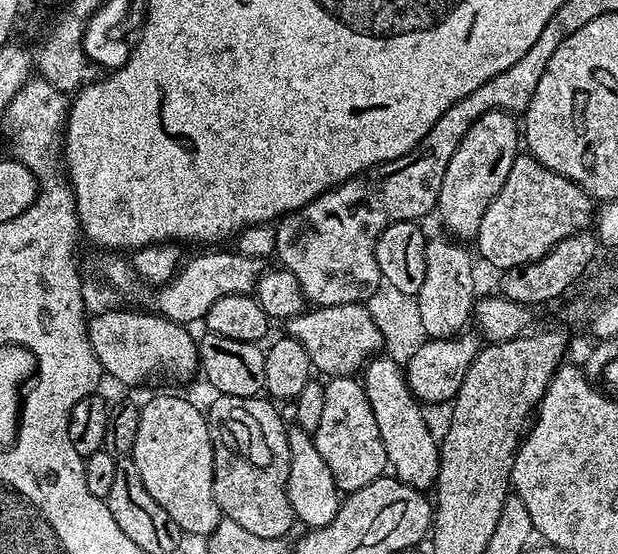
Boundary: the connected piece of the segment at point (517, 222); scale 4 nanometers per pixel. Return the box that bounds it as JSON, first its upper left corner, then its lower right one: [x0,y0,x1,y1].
[477,153,593,271]

